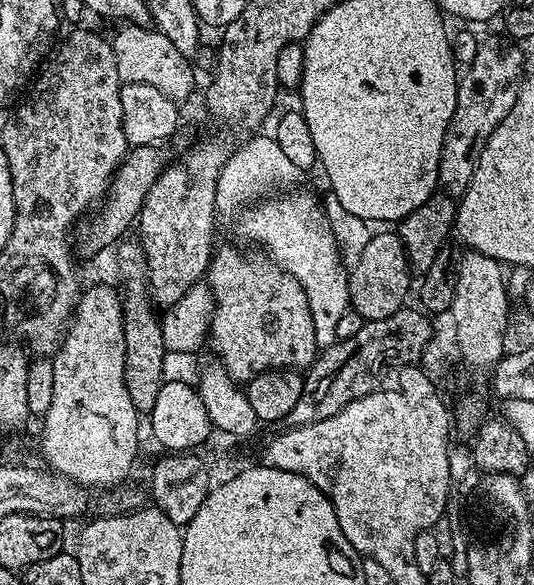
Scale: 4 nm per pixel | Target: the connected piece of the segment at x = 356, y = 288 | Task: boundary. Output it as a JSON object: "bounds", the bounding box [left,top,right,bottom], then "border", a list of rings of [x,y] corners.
{"bounds":[349,231,411,320],"border":[[[396,231],[370,235],[359,262],[349,269],[349,302],[363,320],[382,320],[406,307],[411,269],[405,247]]]}

